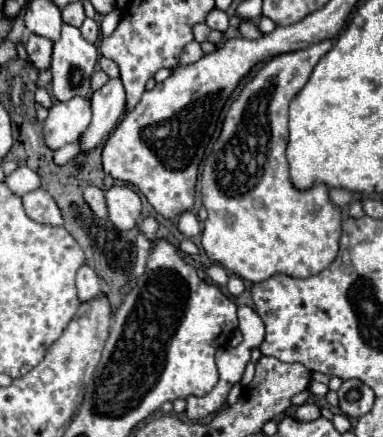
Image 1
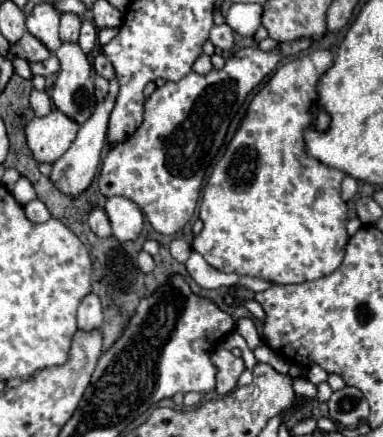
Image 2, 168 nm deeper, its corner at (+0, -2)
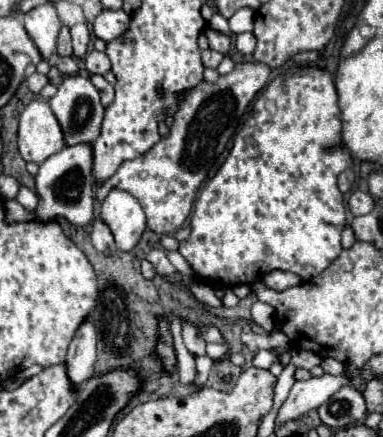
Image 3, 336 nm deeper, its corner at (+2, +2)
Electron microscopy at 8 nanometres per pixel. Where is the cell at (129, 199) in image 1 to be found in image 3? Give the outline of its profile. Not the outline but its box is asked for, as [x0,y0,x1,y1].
[100,190,146,252]

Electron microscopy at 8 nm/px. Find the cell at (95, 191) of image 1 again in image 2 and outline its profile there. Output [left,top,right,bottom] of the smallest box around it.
[88,208,112,238]

